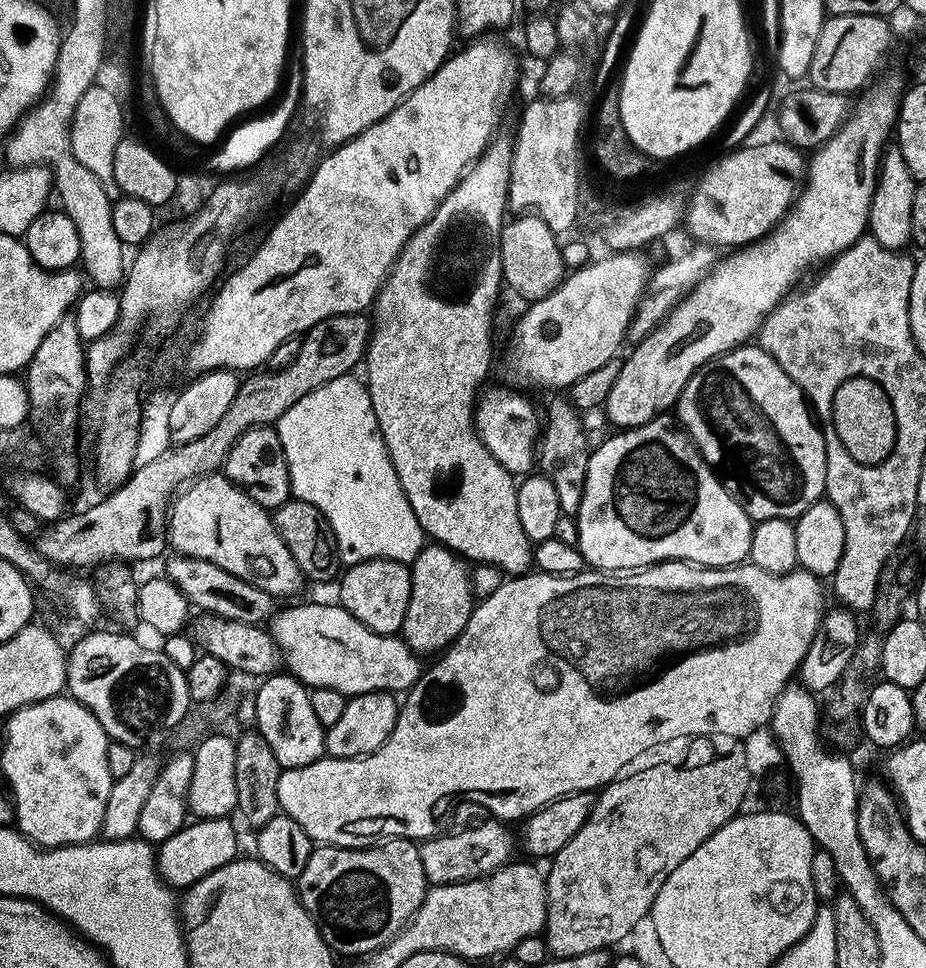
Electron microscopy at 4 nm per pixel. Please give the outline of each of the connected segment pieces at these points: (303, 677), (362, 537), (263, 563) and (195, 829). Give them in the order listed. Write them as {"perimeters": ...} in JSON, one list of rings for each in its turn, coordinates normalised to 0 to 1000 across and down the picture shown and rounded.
{"perimeters":[[[[366,623],[320,624],[316,628],[307,628],[301,632],[302,629],[293,637],[292,652],[303,671],[306,689],[334,712],[360,711],[377,721],[396,715],[436,717],[449,708],[454,699],[455,679],[445,674],[438,662],[428,655],[410,657],[402,653]]],[[[377,386],[343,399],[343,403],[330,407],[330,411],[322,411],[322,415],[317,415],[317,419],[313,419],[313,424],[298,435],[296,441],[309,469],[315,512],[348,527],[359,544],[368,584],[377,585],[400,577],[423,577],[441,585],[459,564],[460,553],[443,527],[443,519],[438,519],[438,510],[419,472],[394,394],[382,389]]],[[[241,490],[213,492],[191,507],[180,528],[179,553],[180,561],[190,565],[187,567],[193,573],[231,581],[231,585],[248,589],[248,593],[287,610],[296,618],[315,616],[330,603],[330,596],[309,560],[305,560],[290,526],[274,519]]],[[[245,843],[226,847],[212,845],[200,850],[192,862],[179,866],[167,877],[168,900],[173,902],[174,909],[187,918],[202,919],[222,907],[222,903],[235,899],[235,895],[244,895],[249,888],[256,887],[259,868],[255,865],[255,855],[251,849]]]]}

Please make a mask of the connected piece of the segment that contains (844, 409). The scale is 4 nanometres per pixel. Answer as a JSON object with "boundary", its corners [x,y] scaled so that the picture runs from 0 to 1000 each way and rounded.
{"boundary":[[[907,395],[903,401],[903,417],[898,426],[883,431],[889,437],[890,450],[904,450],[905,461],[915,464],[918,473],[929,477],[948,477],[962,465],[963,434],[957,415],[940,395]]]}

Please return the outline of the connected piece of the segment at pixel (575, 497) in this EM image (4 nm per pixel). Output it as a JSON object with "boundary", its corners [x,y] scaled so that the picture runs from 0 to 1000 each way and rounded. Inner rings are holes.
{"boundary":[[[612,412],[600,413],[592,421],[592,439],[586,439],[581,455],[581,483],[586,491],[596,496],[603,509],[603,519],[608,532],[621,533],[626,527],[629,510],[633,502],[633,486],[637,470],[637,458],[631,451],[631,442],[626,439],[627,427],[619,421]]]}

